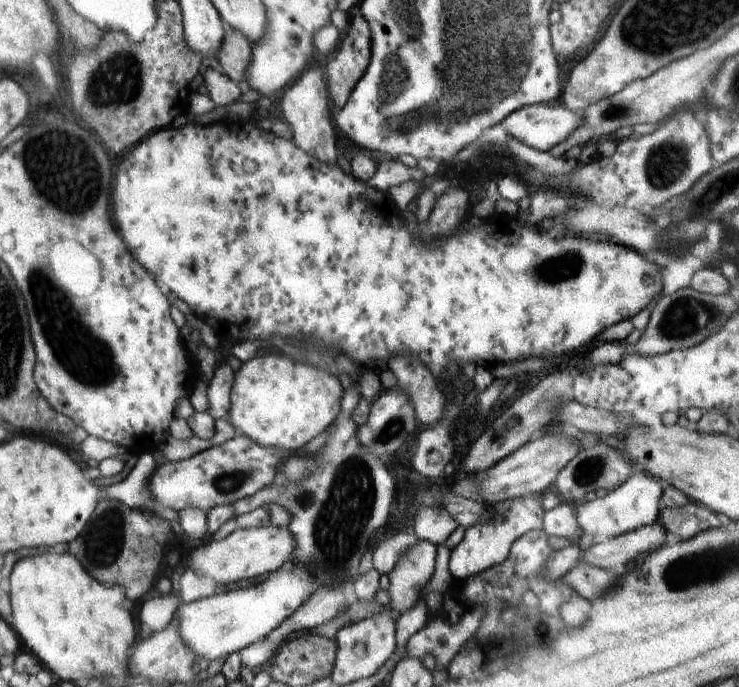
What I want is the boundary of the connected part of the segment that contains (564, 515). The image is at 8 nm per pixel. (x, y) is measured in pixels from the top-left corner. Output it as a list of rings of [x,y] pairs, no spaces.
[[[563,502],[543,515],[543,532],[549,536],[566,538],[570,545],[578,545],[581,535],[571,504]]]

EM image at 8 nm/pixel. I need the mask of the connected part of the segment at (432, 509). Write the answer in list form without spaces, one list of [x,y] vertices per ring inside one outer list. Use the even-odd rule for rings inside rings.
[[[424,506],[418,510],[414,534],[417,538],[430,540],[433,544],[442,545],[458,528],[459,524],[445,509],[436,506]]]

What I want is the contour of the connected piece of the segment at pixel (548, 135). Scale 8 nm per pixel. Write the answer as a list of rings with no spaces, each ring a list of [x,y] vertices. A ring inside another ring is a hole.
[[[550,104],[526,105],[519,108],[512,114],[509,114],[501,125],[510,137],[518,141],[522,145],[536,149],[537,151],[548,152],[552,147],[568,138],[573,130],[582,123],[587,122],[587,116],[581,116],[581,112],[573,113],[565,106],[550,106]]]

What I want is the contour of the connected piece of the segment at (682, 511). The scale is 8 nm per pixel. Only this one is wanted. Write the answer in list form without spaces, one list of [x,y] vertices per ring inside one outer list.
[[[688,502],[682,508],[666,508],[659,512],[657,522],[668,532],[672,541],[684,541],[708,528],[718,528],[720,522],[714,512],[704,506]]]

